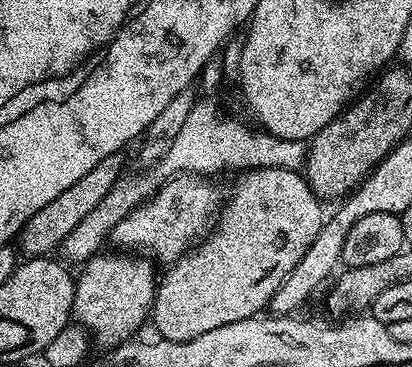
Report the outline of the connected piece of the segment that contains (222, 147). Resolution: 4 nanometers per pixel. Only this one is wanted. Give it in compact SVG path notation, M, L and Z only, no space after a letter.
M195 99L188 119L184 121L184 127L180 134L176 134L176 142L172 142L172 150L168 150L168 154L164 154L164 158L149 170L142 170L146 172L138 172L135 176L123 175L112 186L112 190L104 194L104 199L97 204L96 210L88 213L72 229L72 234L64 238L60 249L61 259L67 265L81 266L93 256L99 255L107 247L106 239L109 241L113 237L118 223L128 218L132 210L145 204L172 176L189 174L211 178L210 176L218 176L229 168L238 168L239 173L244 173L254 168L283 168L296 172L303 167L308 151L305 143L281 140L271 132L254 128L249 128L244 121L229 116L214 100Z

